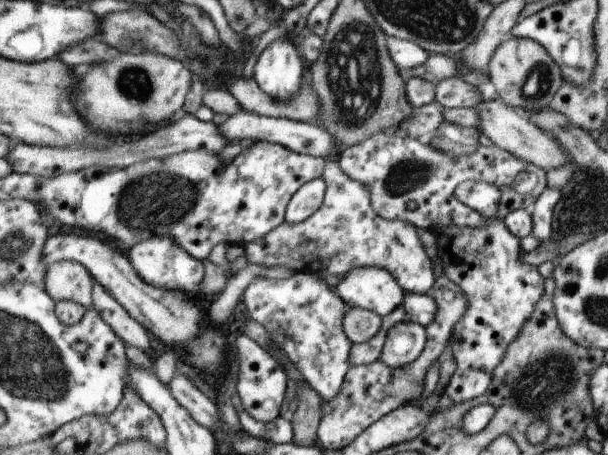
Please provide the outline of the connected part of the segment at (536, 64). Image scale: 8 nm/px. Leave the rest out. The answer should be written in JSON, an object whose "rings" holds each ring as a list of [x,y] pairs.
{"rings":[[[509,37],[503,41],[498,49],[494,50],[486,73],[501,102],[526,117],[530,113],[546,109],[564,84],[560,68],[550,59],[545,48],[529,39]]]}

